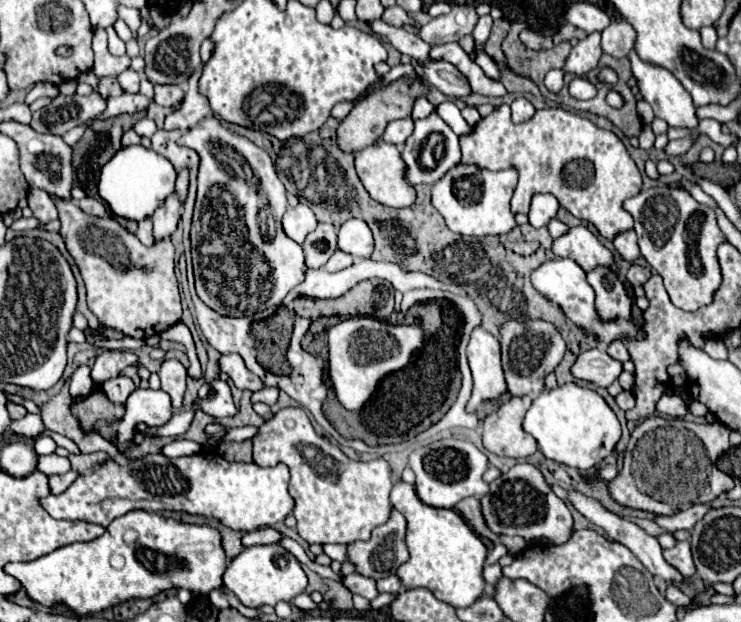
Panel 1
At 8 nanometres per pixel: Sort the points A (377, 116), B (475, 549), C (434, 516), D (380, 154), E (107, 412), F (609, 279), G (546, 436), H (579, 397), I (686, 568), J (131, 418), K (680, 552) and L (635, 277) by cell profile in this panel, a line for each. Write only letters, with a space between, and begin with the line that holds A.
A
B C
D
E
F
G H
I K
J
L

